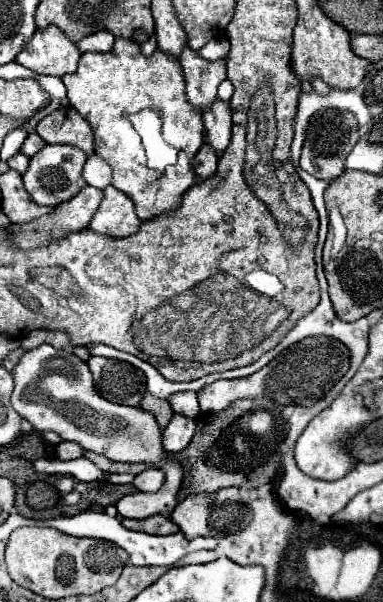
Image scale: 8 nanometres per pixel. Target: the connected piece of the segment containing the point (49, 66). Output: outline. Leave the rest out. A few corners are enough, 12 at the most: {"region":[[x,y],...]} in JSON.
{"region":[[50,25],[16,55],[26,69],[62,77],[78,69],[78,47]]}

